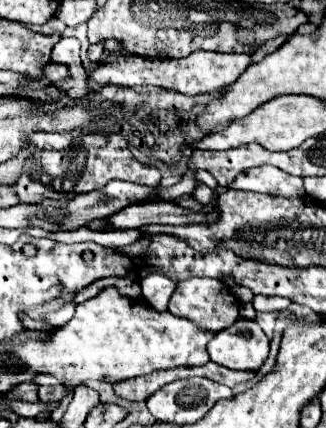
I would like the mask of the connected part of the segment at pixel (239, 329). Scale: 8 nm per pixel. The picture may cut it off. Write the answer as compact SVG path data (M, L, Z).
M239 319L229 329L215 333L215 337L207 345L207 351L209 351L211 361L217 363L217 365L223 365L223 367L229 367L229 369L235 369L235 371L257 371L269 355L269 339L261 331L257 321Z

